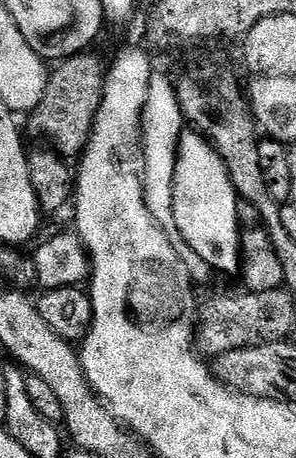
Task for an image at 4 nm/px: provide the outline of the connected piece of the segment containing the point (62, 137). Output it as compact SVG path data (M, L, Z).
M84 51L76 57L65 57L50 70L47 86L39 106L30 114L31 129L48 137L56 153L64 159L78 158L86 149L97 111L103 98L105 61L95 51Z

